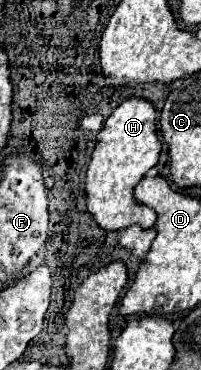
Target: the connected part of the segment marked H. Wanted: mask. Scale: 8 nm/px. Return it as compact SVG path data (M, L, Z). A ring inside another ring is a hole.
M131 97L109 115L103 129L97 133L97 145L87 169L85 191L87 209L105 231L117 231L135 223L147 229L157 221L155 211L141 205L133 195L135 185L153 165L157 165L163 149L157 115L159 113L151 101L143 97Z

